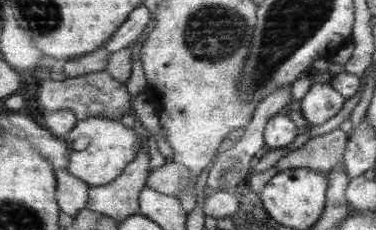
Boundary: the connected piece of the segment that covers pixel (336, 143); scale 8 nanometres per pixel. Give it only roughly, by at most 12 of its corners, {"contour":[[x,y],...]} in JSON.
{"contour":[[342,128],[314,137],[281,158],[278,172],[345,163],[350,137]]}

